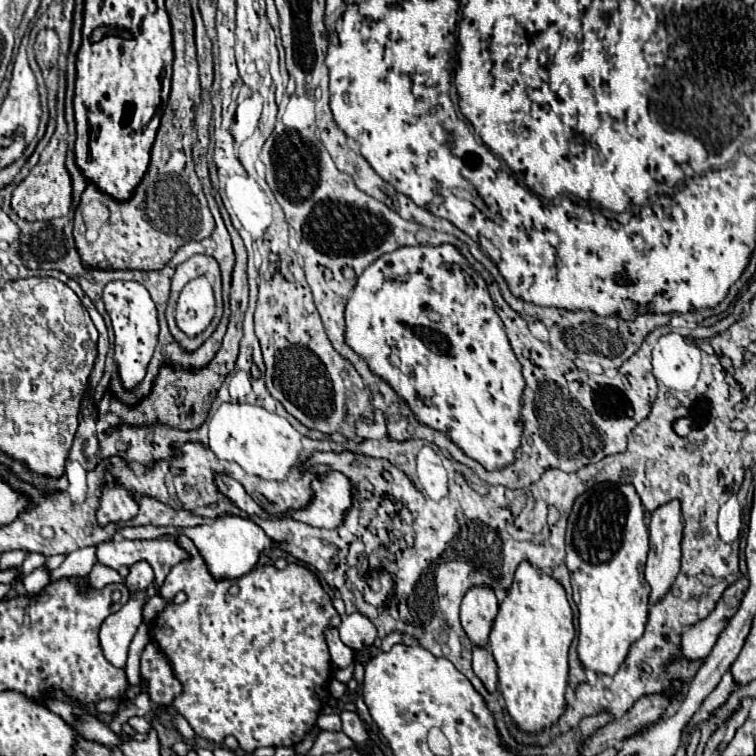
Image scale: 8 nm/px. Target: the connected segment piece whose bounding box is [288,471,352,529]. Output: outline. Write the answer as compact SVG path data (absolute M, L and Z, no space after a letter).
M328 471L324 481L312 481L312 489L316 489L312 505L308 505L308 509L298 509L296 513L288 515L312 527L334 529L336 525L340 525L346 509L352 503L350 481L338 471Z

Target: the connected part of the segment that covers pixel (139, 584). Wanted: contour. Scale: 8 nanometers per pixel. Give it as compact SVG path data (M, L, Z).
M140 561L136 565L132 565L130 575L126 577L126 587L130 589L130 593L138 593L138 591L146 591L146 587L154 581L154 571L146 561Z

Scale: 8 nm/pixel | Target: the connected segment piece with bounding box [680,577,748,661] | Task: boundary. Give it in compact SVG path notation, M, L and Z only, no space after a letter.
M738 579L734 585L730 585L716 609L702 621L698 621L696 625L688 627L684 633L682 633L682 639L680 639L680 651L684 655L684 659L688 661L698 661L698 659L706 659L710 649L714 647L716 639L720 637L720 633L726 629L728 621L734 617L736 609L740 607L740 601L744 597L748 589L748 579Z

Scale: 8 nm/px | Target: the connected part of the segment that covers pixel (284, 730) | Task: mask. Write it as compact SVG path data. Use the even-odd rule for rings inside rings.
M180 535L176 539L176 543L186 551L186 559L176 563L170 573L166 575L162 587L160 587L160 595L166 599L166 607L152 619L150 623L150 639L156 643L156 647L166 655L166 659L170 661L172 665L172 671L176 675L176 679L182 683L182 695L176 697L172 701L172 707L188 719L190 727L194 729L194 733L202 739L208 739L208 741L216 741L216 743L222 743L224 737L228 735L234 735L238 741L240 741L240 749L244 753L250 753L258 747L296 747L304 735L314 727L318 715L320 715L320 709L328 703L328 697L330 697L330 681L332 681L332 661L330 661L330 653L328 653L328 645L326 645L326 635L324 631L328 627L338 627L340 625L340 615L338 611L334 609L332 605L332 599L330 595L322 589L320 585L320 579L316 577L316 573L308 571L306 567L298 565L298 563L290 563L286 565L286 569L276 569L274 565L264 565L264 567L254 567L248 575L240 577L238 581L234 581L238 585L238 593L232 595L230 593L230 581L216 581L210 573L208 573L208 567L204 565L204 559L200 557L200 551L196 549L196 545L186 537L186 535ZM184 591L186 593L186 603L182 605L176 605L172 599L176 593Z

